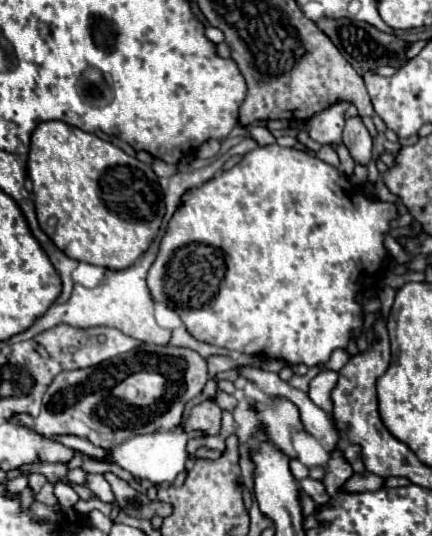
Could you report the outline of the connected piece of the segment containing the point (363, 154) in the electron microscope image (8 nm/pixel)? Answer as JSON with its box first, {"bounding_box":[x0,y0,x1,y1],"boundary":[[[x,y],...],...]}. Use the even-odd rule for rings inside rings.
{"bounding_box":[343,117,371,165],"boundary":[[[349,117],[343,129],[343,143],[347,145],[353,159],[361,165],[367,165],[371,159],[371,135],[363,125],[361,117]]]}

